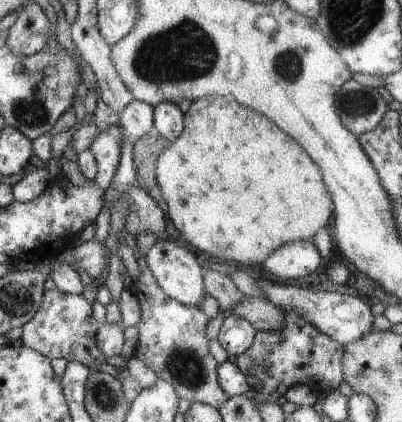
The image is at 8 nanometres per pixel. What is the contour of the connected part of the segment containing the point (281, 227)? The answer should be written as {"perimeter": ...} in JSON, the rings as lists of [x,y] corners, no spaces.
{"perimeter":[[[208,95],[191,102],[190,108],[184,114],[184,128],[180,136],[173,140],[157,158],[156,174],[159,190],[164,197],[166,208],[168,208],[166,210],[168,220],[194,248],[200,250],[200,254],[207,252],[210,256],[219,258],[221,262],[244,264],[250,262],[260,265],[277,248],[286,243],[312,240],[320,228],[330,225],[333,216],[333,202],[324,184],[320,168],[301,147],[301,144],[298,144],[298,141],[295,141],[289,134],[282,132],[282,129],[266,118],[266,115],[262,116],[258,111],[241,105],[237,100],[220,95]]]}

